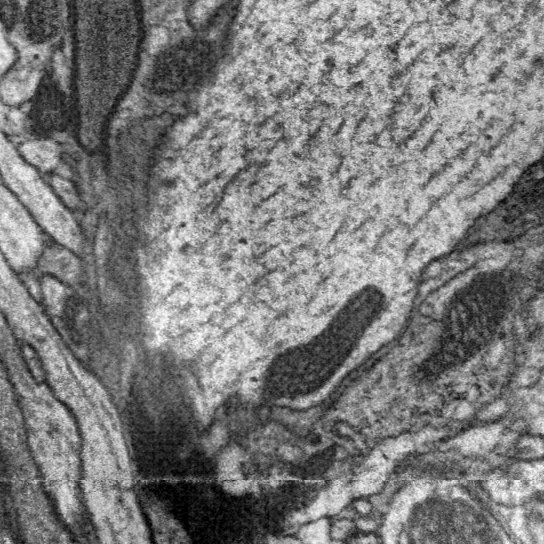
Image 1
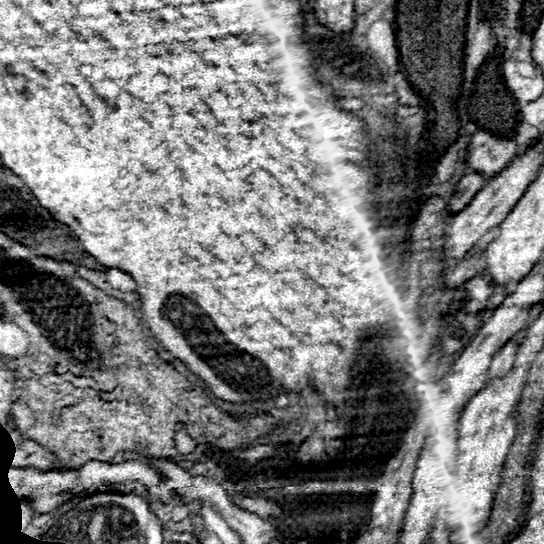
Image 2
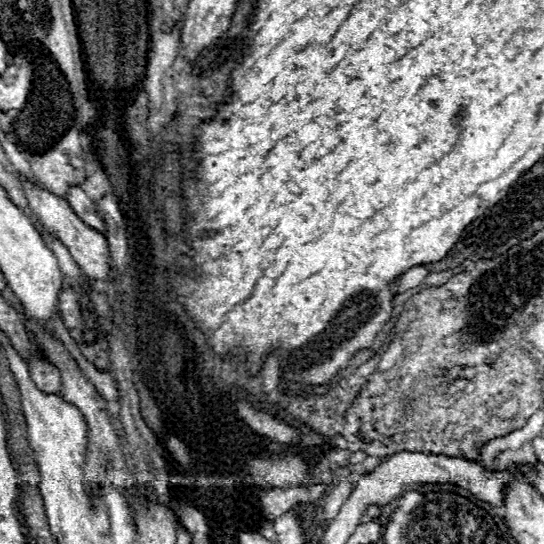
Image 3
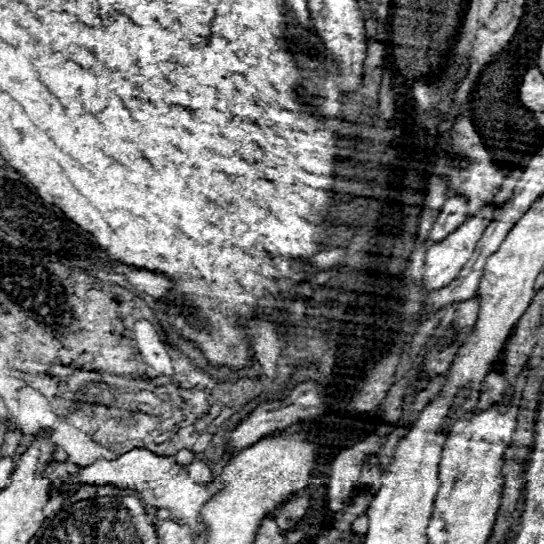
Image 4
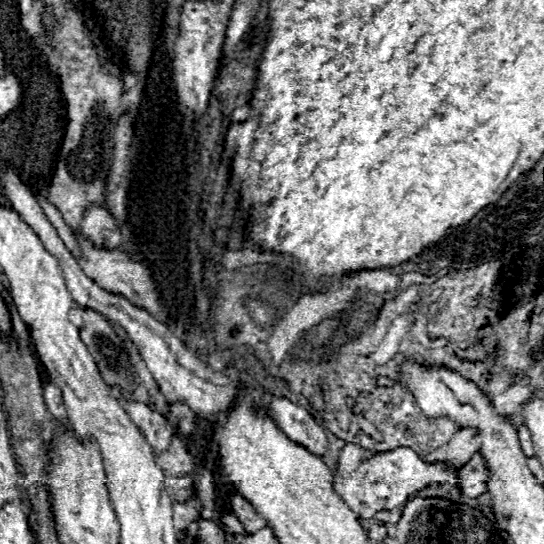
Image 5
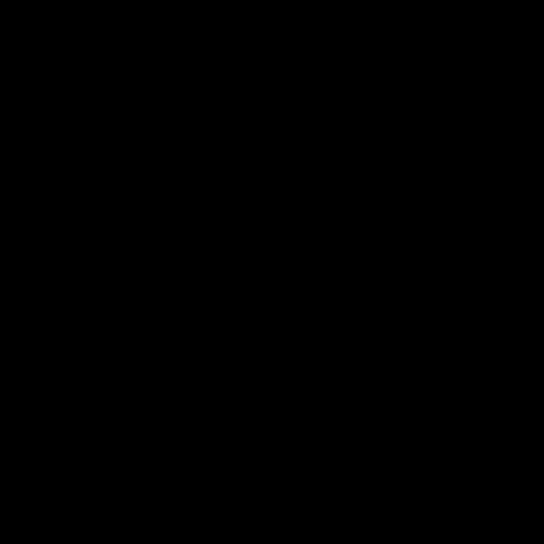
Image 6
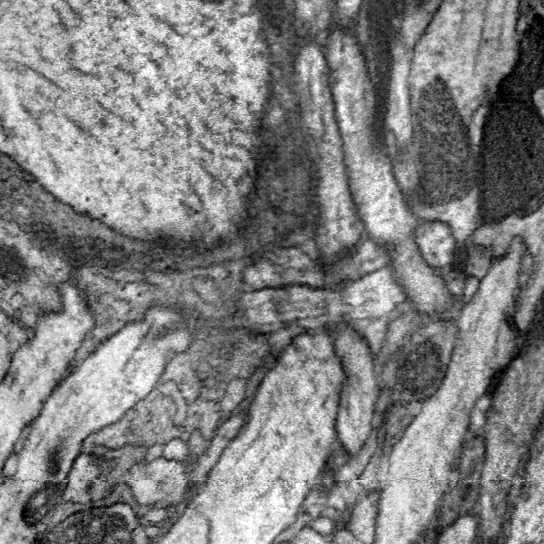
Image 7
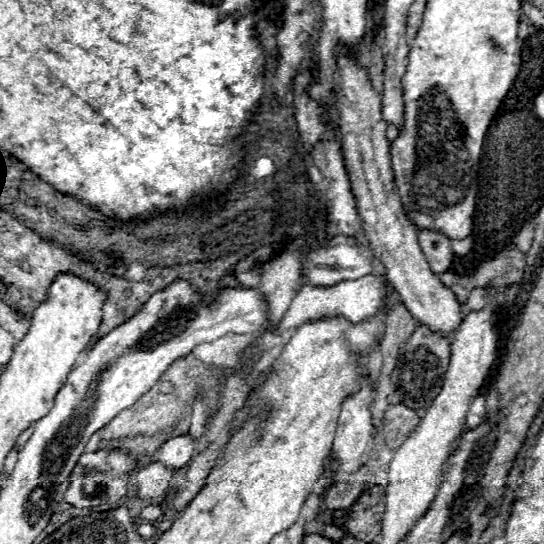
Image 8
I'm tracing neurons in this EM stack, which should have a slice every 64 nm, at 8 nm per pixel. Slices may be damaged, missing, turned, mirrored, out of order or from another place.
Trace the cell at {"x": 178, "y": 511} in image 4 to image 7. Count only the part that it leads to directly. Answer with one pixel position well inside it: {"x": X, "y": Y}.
{"x": 154, "y": 481}

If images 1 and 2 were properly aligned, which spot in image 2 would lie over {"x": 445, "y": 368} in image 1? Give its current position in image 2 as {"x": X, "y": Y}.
{"x": 101, "y": 375}

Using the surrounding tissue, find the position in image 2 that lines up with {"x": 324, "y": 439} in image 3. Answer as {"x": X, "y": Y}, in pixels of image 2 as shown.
{"x": 222, "y": 446}

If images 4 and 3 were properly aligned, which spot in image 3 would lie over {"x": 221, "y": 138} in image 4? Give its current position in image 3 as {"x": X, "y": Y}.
{"x": 322, "y": 138}

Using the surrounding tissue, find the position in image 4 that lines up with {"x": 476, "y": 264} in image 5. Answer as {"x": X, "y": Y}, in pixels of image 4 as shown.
{"x": 67, "y": 264}

